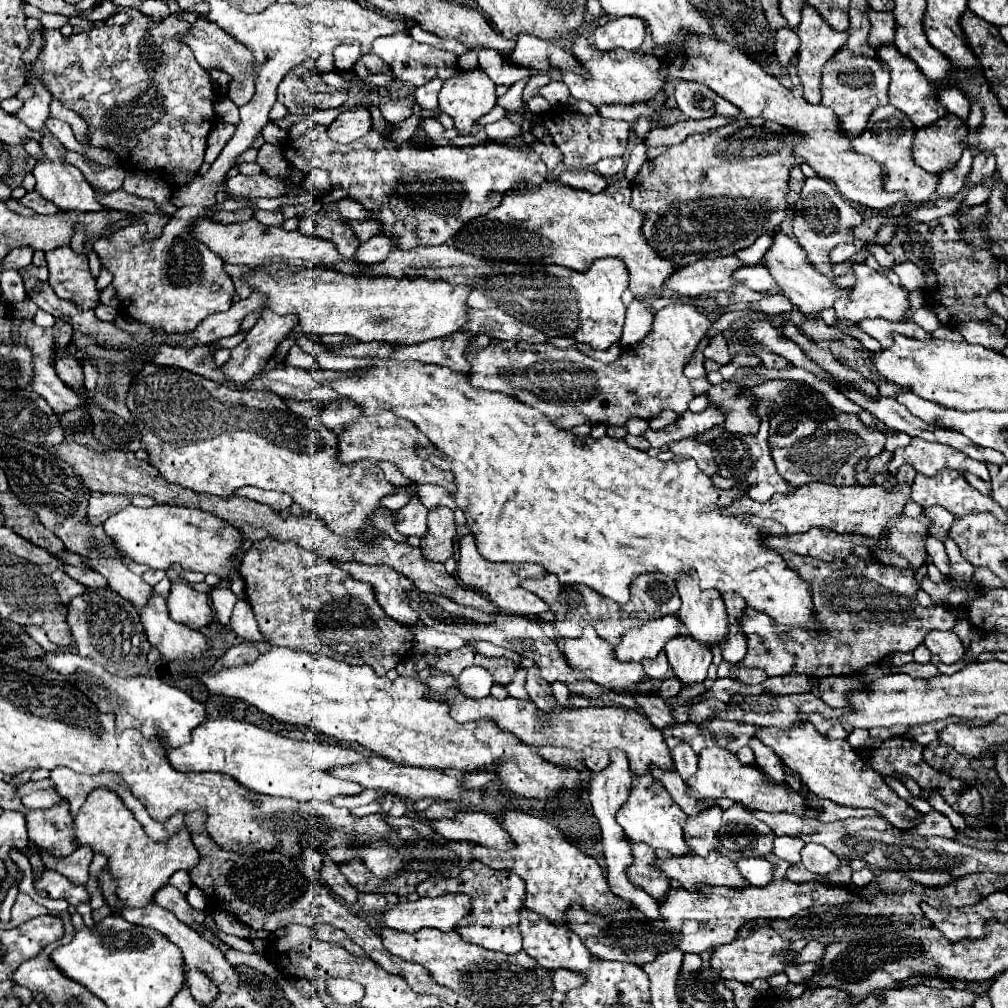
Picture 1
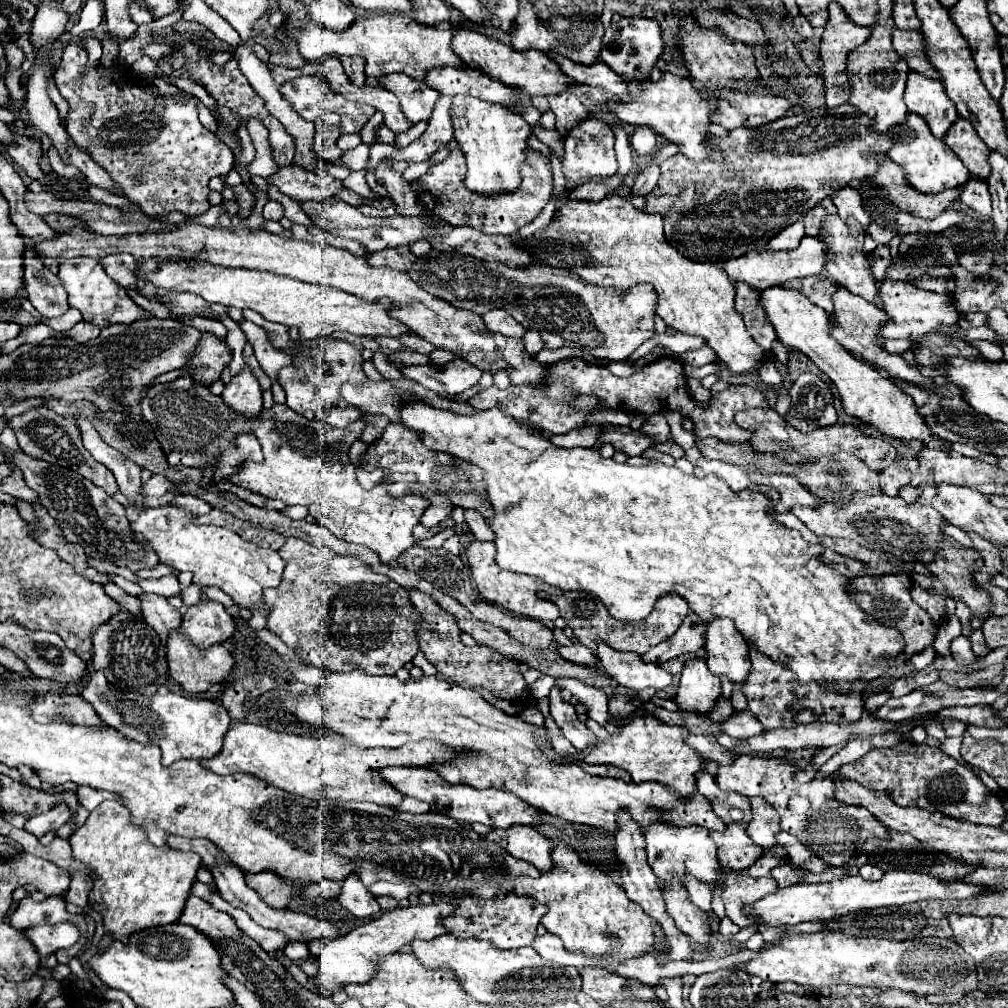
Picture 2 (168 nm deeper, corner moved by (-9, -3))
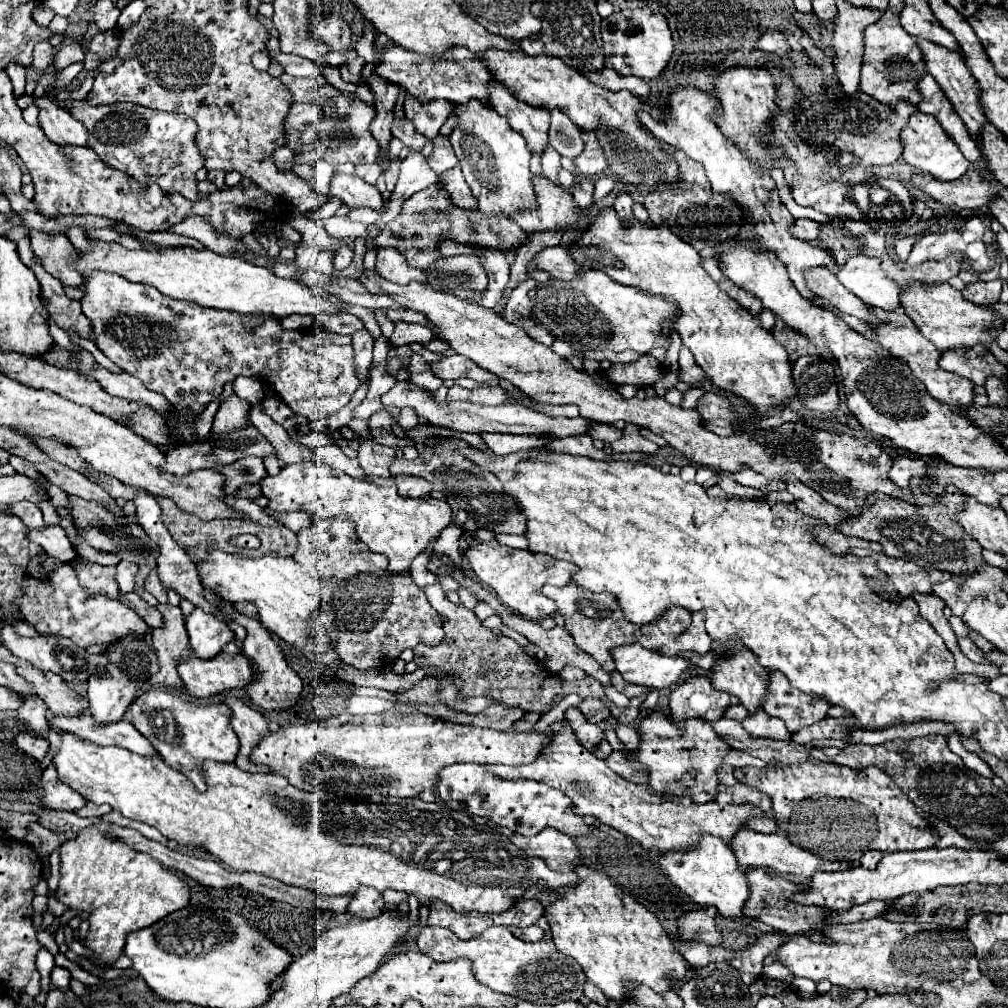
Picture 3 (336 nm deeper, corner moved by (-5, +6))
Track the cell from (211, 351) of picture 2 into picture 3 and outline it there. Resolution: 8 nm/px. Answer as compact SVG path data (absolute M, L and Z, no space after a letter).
M92 272L80 286L84 292L80 304L84 316L92 322L92 332L96 336L98 348L128 374L142 380L148 390L154 390L168 398L176 408L192 408L202 412L214 396L222 392L226 382L236 376L260 374L276 390L276 394L296 412L306 416L310 422L330 418L334 412L344 408L360 380L354 364L352 338L320 330L314 334L304 334L300 330L284 330L278 320L260 318L258 314L240 316L226 310L194 306L194 302L182 302L160 294L146 284L126 282L126 278L110 272Z

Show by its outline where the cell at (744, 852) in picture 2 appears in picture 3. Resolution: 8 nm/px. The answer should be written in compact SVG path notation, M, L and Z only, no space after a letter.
M740 828L734 838L730 840L730 848L734 850L736 854L736 860L738 864L744 864L744 866L764 866L764 868L770 868L770 872L776 872L776 874L792 874L794 878L810 878L816 870L840 870L840 862L828 862L828 860L822 860L794 844L790 844L790 840L786 838L786 834L778 832L778 834L760 834L760 832L754 832L750 828Z

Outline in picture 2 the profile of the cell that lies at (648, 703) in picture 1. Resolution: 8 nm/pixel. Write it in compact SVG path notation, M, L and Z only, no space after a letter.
M692 735L688 739L688 745L696 747L696 751L700 751L700 755L704 755L708 761L714 761L718 765L732 763L732 755L712 735Z

